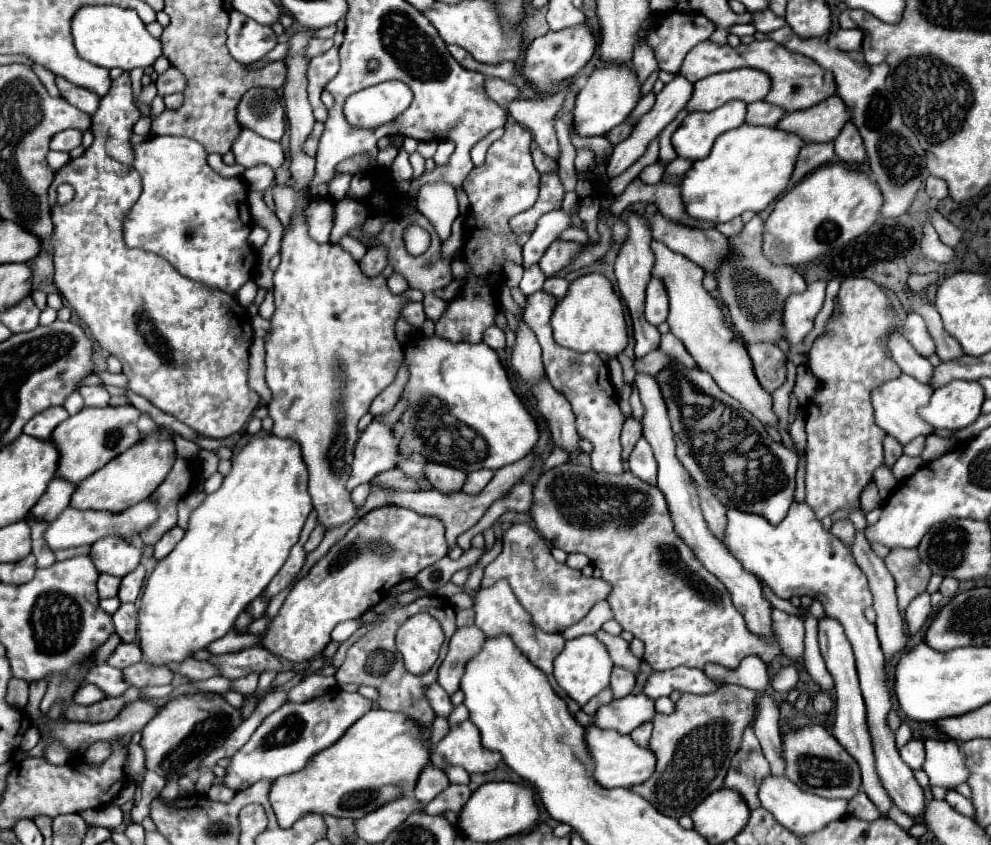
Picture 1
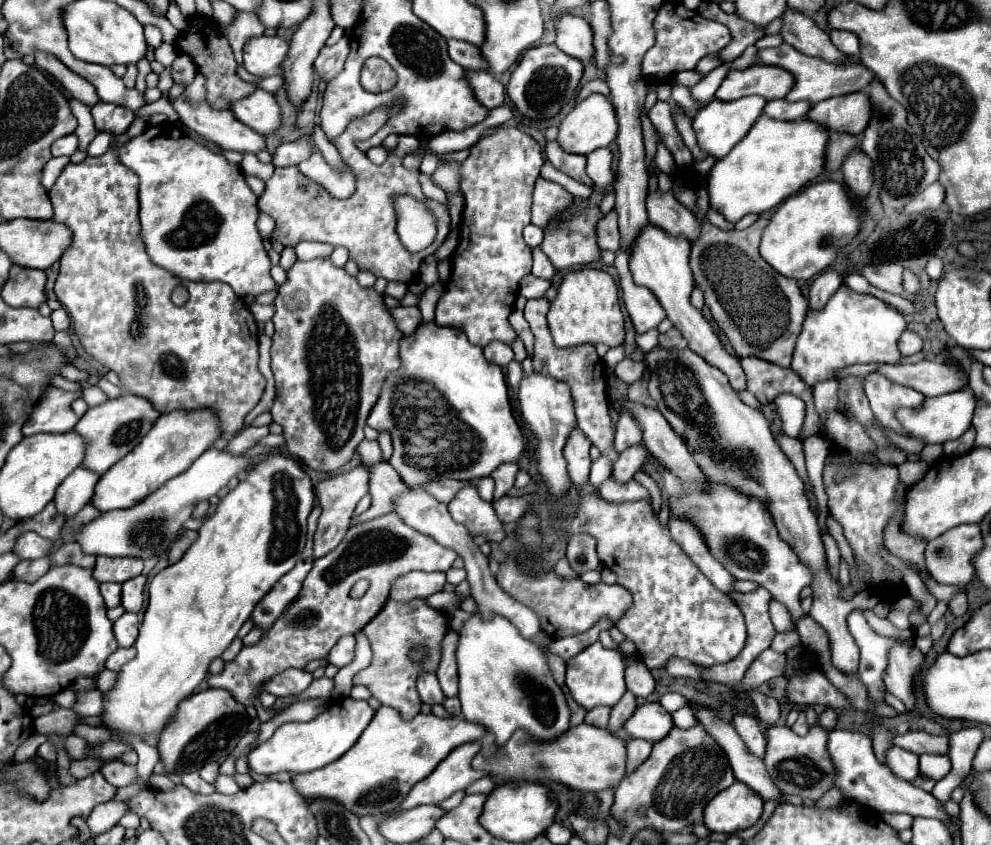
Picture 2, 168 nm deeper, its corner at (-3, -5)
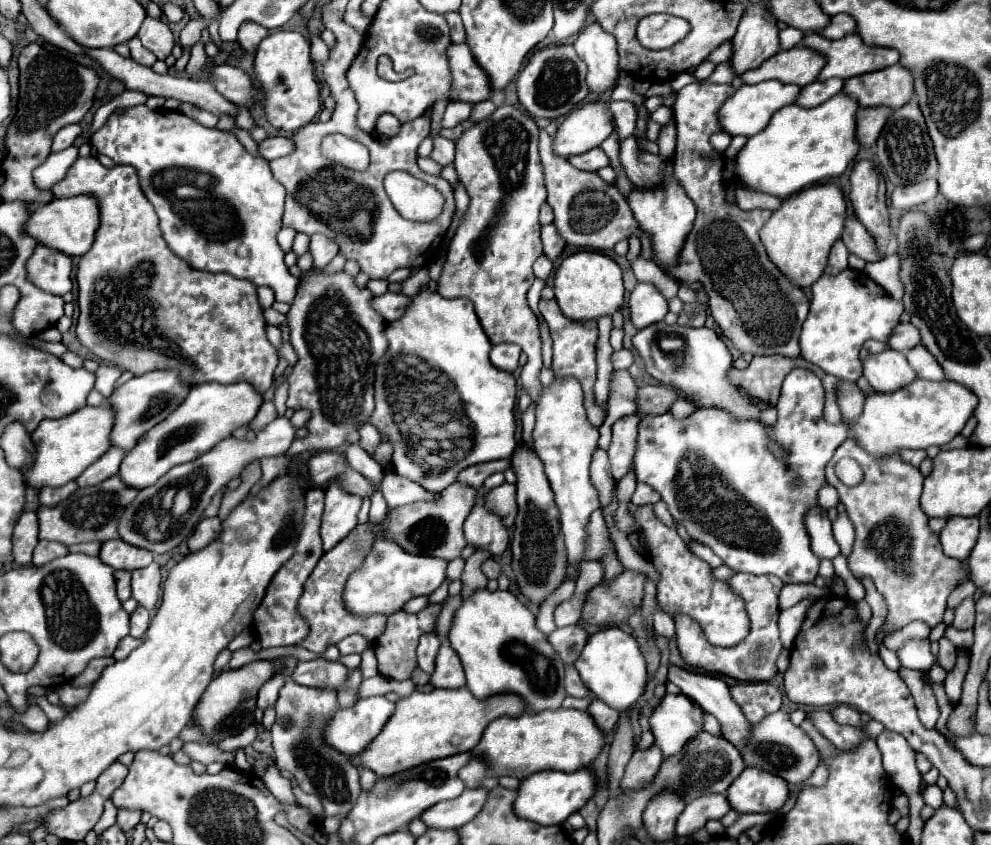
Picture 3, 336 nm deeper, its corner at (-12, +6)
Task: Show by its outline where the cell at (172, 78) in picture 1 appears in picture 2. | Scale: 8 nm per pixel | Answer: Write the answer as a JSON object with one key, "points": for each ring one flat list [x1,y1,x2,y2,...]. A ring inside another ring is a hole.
{"points":[[179,53,177,59,173,61,173,81,175,83,189,85,193,81,193,77,195,77,195,71,197,71,197,67,195,67,193,59,183,55,183,53]]}

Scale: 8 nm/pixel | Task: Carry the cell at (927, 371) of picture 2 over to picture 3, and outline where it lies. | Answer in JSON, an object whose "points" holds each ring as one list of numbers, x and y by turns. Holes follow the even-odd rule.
{"points":[[918,345,907,354,908,363,916,368,916,372,932,382,940,382,946,380,946,374,942,370,942,366,936,362,936,358,924,348,923,345]]}

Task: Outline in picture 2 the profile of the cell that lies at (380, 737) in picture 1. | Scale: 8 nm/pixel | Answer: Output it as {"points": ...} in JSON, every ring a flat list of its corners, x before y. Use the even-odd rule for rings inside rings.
{"points":[[379,707,359,743,355,743,343,759,321,767,319,771,295,775,293,785,305,799,333,799,355,815,385,815,407,797,417,781,431,775,453,749,483,737,483,727,459,717,419,713,413,719,403,719,393,707]]}

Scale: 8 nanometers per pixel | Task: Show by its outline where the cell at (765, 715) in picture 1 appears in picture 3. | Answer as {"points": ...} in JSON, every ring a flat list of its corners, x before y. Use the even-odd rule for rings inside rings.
{"points":[[742,572,736,574,734,578,730,578,728,584,746,602,746,612,750,616,748,638,732,648,716,648,704,640,700,626,694,620,690,620,686,616,676,616,678,650,684,658,684,662,698,672,722,674,722,676,730,676,740,682,768,682,778,674,776,658,782,652,782,642,778,636,778,592,784,584,778,576,772,576,772,574,754,576,754,574,742,574]]}

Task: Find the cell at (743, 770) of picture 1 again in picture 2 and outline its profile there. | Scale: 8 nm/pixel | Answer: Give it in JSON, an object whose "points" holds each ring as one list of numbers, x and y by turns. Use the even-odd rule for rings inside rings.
{"points":[[733,713,733,723,735,723,735,729,737,733,743,737,743,741,747,743,749,751,757,757,763,757,765,755,765,735,759,727,759,719,751,713]]}

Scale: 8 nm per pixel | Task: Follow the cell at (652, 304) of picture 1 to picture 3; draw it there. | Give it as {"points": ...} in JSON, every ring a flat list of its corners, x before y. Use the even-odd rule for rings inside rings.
{"points":[[638,282,630,294,630,314,636,328,646,328,664,320,668,300,652,282]]}

